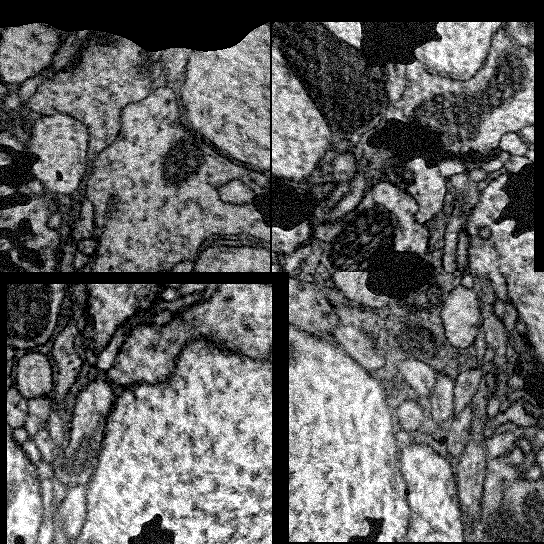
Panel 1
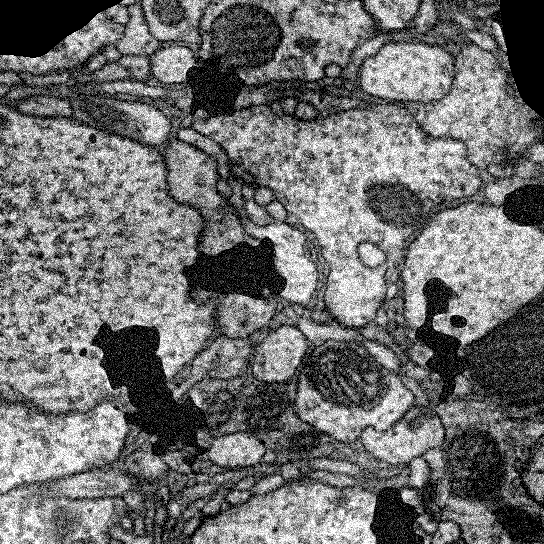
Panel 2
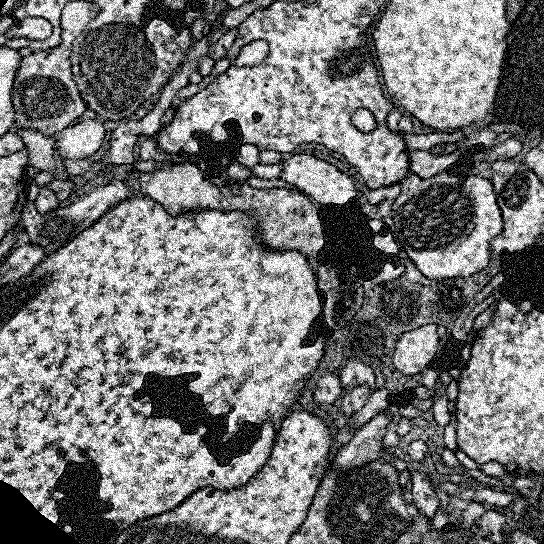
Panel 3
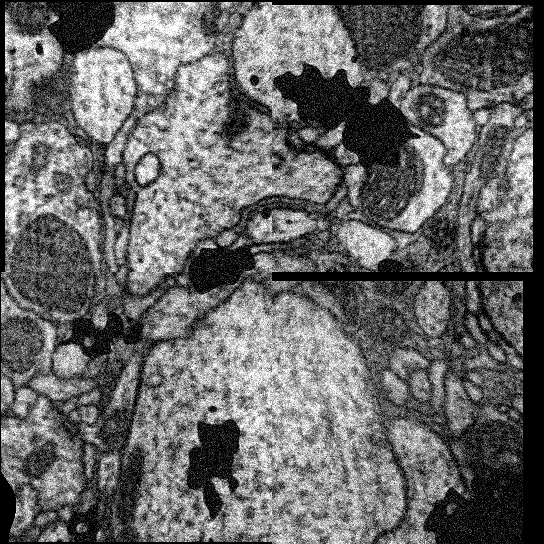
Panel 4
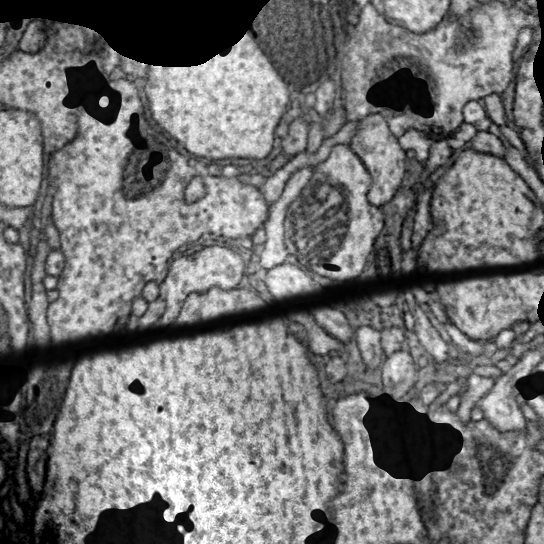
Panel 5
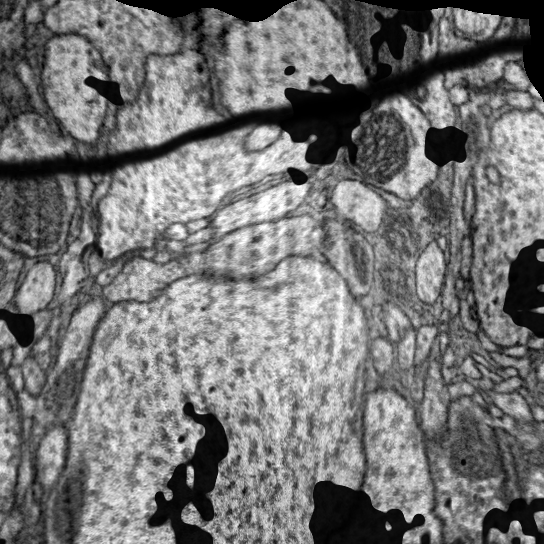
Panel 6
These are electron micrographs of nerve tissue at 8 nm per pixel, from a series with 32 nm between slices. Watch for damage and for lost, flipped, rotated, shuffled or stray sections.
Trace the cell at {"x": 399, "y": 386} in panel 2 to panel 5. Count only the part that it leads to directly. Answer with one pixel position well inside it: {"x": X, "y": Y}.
{"x": 337, "y": 244}

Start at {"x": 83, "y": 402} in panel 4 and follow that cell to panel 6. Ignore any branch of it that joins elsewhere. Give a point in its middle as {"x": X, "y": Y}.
{"x": 42, "y": 351}

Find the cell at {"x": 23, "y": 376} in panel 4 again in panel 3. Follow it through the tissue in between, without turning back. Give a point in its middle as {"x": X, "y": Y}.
{"x": 45, "y": 98}

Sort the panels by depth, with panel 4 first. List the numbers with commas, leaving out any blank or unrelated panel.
4, 3, 6, 1, 2, 5

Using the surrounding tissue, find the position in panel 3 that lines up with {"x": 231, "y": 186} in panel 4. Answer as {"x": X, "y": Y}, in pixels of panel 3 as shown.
{"x": 308, "y": 115}

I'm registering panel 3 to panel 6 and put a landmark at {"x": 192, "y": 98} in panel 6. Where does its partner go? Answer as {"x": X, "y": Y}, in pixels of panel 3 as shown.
{"x": 355, "y": 19}

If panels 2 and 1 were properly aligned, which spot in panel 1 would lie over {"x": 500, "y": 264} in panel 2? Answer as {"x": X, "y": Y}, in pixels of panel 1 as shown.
{"x": 248, "y": 73}

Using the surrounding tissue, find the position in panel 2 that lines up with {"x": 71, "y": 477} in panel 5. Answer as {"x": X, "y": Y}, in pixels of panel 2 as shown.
{"x": 40, "y": 142}

